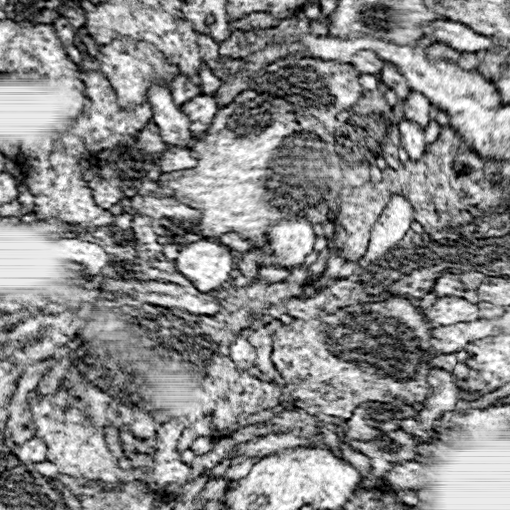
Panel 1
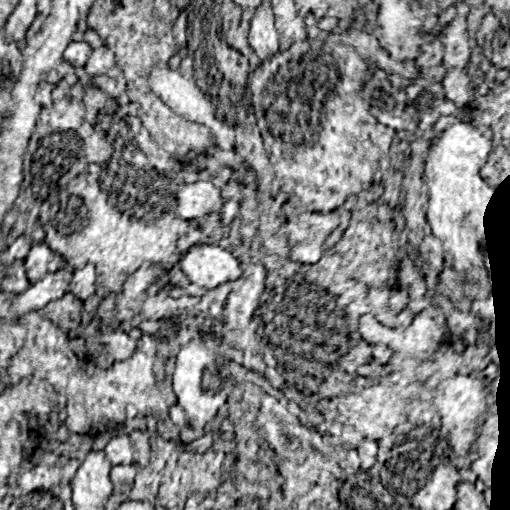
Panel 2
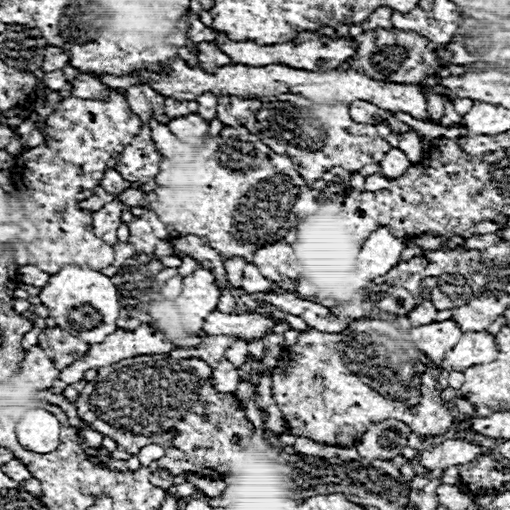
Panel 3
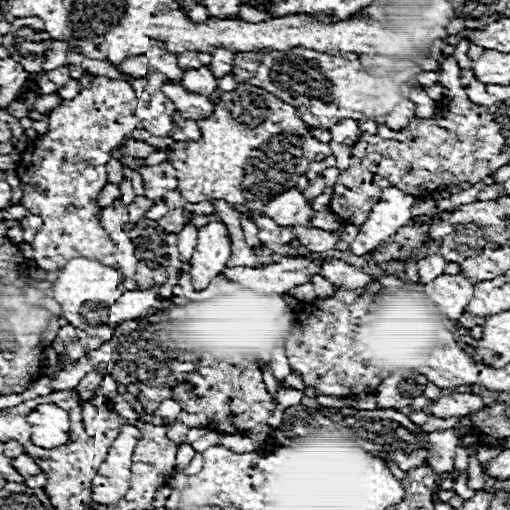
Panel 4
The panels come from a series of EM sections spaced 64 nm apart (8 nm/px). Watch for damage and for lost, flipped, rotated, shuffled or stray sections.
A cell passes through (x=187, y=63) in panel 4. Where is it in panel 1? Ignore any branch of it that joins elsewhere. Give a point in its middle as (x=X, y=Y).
(x=182, y=90)

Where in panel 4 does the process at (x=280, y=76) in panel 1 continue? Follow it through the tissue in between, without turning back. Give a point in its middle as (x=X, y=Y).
(x=325, y=89)

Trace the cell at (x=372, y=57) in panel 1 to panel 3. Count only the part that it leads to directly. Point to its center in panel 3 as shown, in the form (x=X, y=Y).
(x=362, y=113)

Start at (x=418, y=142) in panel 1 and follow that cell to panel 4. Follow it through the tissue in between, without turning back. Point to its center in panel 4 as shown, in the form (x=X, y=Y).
(x=399, y=119)

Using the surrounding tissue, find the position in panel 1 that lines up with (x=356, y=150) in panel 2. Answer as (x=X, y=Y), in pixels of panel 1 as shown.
(x=325, y=386)

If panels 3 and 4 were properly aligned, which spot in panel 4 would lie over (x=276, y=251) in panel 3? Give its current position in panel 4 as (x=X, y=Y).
(x=289, y=203)

